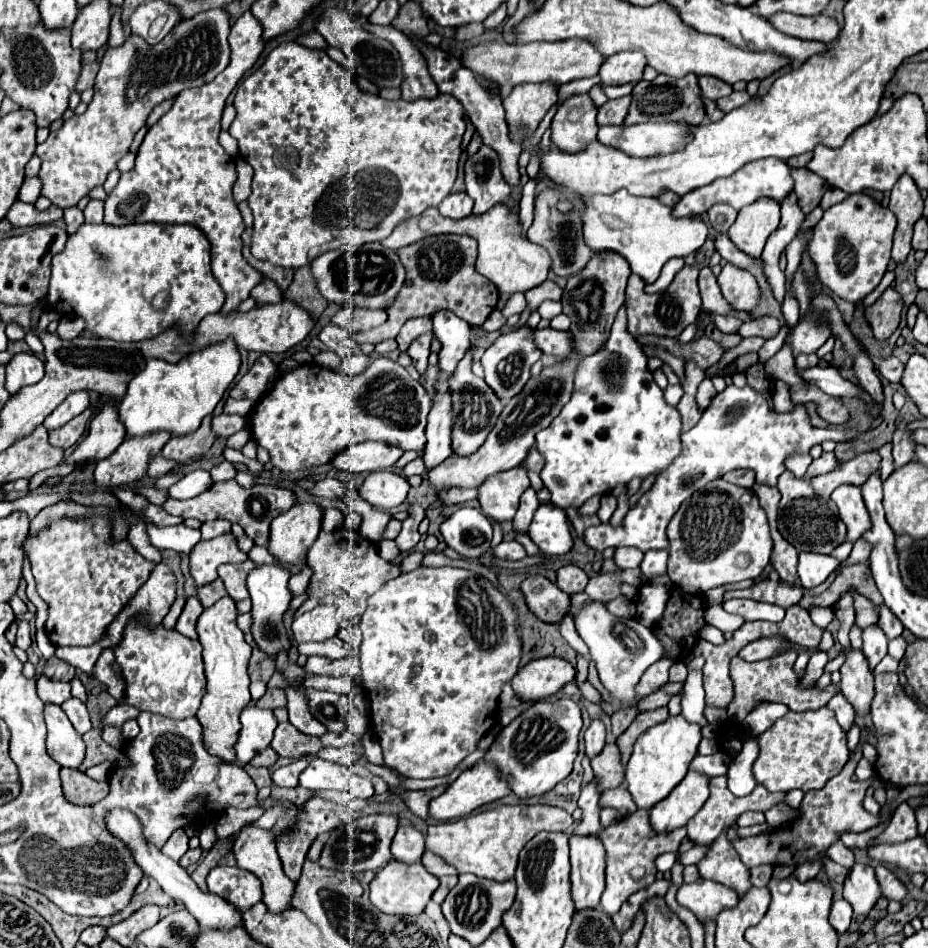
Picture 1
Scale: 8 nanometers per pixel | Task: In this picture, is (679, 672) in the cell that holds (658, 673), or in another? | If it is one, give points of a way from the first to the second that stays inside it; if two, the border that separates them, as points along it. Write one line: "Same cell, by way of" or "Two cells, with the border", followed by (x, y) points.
Two cells, with the border (669, 682), (669, 671), (675, 662)

